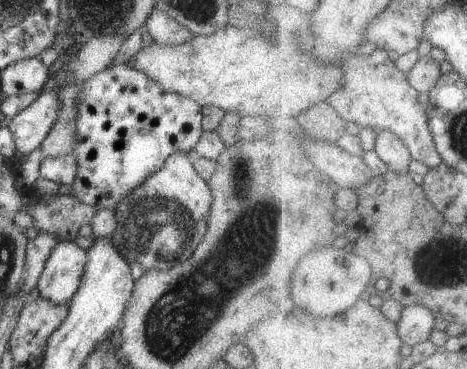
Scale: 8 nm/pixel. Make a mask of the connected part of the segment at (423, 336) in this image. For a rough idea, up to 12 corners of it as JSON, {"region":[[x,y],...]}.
{"region":[[406,308],[398,323],[401,338],[412,347],[430,341],[437,330],[433,309]]}

